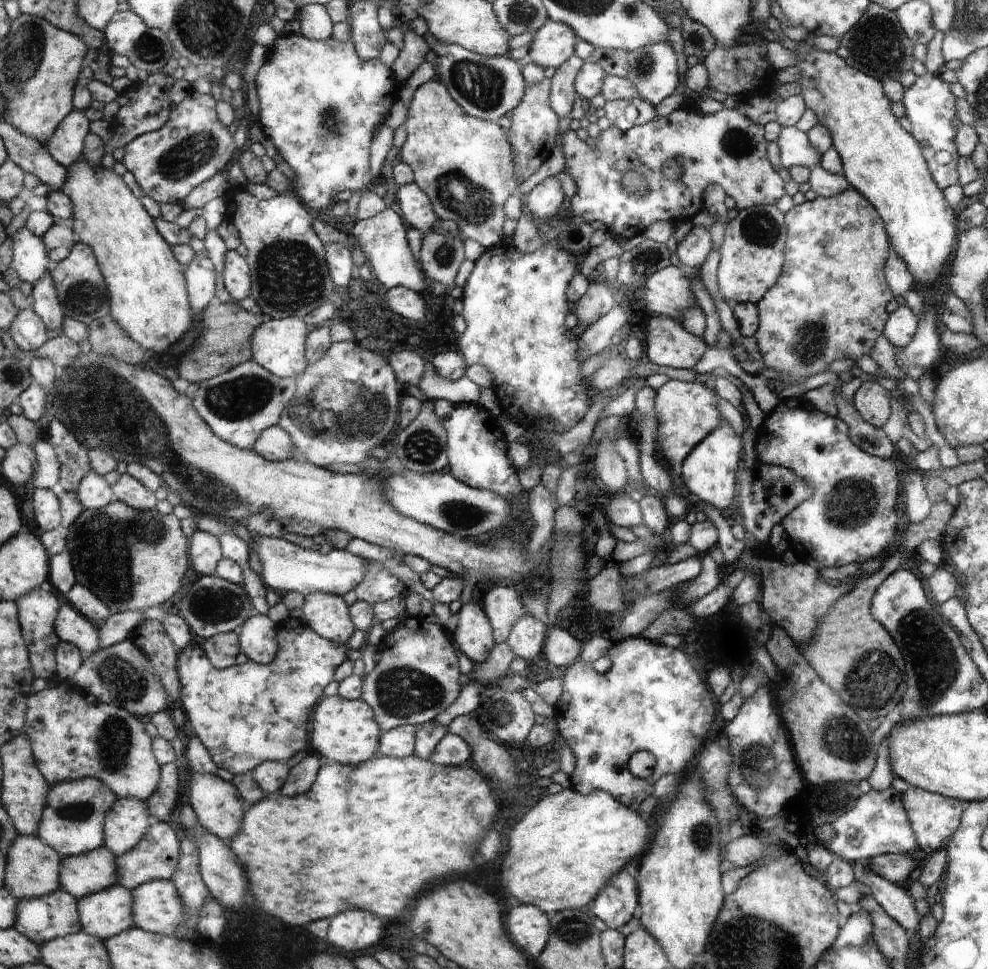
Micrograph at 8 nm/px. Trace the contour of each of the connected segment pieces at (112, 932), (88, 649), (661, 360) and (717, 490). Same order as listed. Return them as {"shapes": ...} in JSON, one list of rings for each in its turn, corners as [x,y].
{"shapes":[[[[122,884],[94,893],[81,901],[81,917],[87,933],[103,941],[136,926],[133,890]]],[[[70,602],[62,607],[57,620],[57,631],[63,641],[79,646],[86,658],[103,648],[100,630]]],[[[650,315],[646,329],[646,360],[672,368],[694,368],[706,344],[672,317]]],[[[727,420],[706,439],[702,439],[682,463],[682,478],[689,492],[696,494],[702,502],[723,511],[732,504],[736,486],[738,452],[742,450],[742,436],[730,426]]]]}

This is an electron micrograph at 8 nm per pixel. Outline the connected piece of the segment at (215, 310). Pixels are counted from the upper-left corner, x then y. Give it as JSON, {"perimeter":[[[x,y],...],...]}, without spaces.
{"perimeter":[[[235,300],[232,302],[216,302],[210,305],[203,314],[205,327],[199,342],[183,358],[179,364],[178,372],[182,378],[190,383],[204,383],[207,380],[216,378],[225,372],[232,371],[240,362],[252,358],[252,336],[262,324],[262,316],[252,314]]]}

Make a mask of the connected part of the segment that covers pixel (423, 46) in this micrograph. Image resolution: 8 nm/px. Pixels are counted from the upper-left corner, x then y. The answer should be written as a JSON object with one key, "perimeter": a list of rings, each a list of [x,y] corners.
{"perimeter":[[[414,31],[405,34],[405,42],[401,48],[399,56],[396,58],[392,71],[398,81],[403,83],[410,78],[414,70],[425,61],[426,53],[431,49],[428,47],[424,37],[418,36]]]}

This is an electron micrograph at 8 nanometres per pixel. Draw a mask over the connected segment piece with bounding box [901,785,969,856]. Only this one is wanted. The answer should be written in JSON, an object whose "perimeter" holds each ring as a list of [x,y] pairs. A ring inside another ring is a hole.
{"perimeter":[[[909,785],[901,797],[919,848],[924,850],[923,856],[936,852],[940,846],[944,846],[944,840],[956,834],[964,818],[965,808],[969,806],[966,801],[951,799],[912,785]]]}

